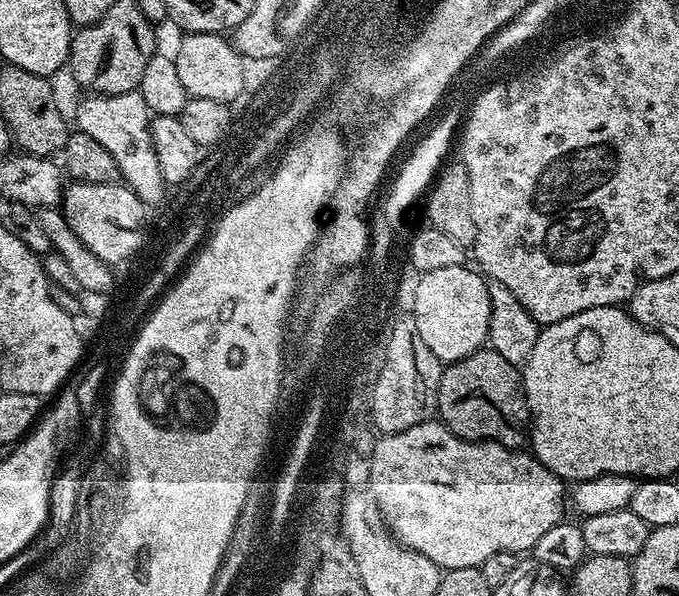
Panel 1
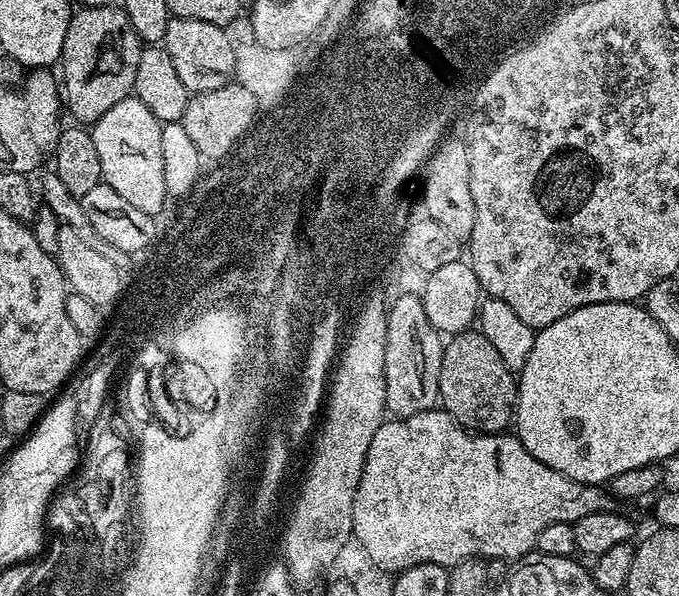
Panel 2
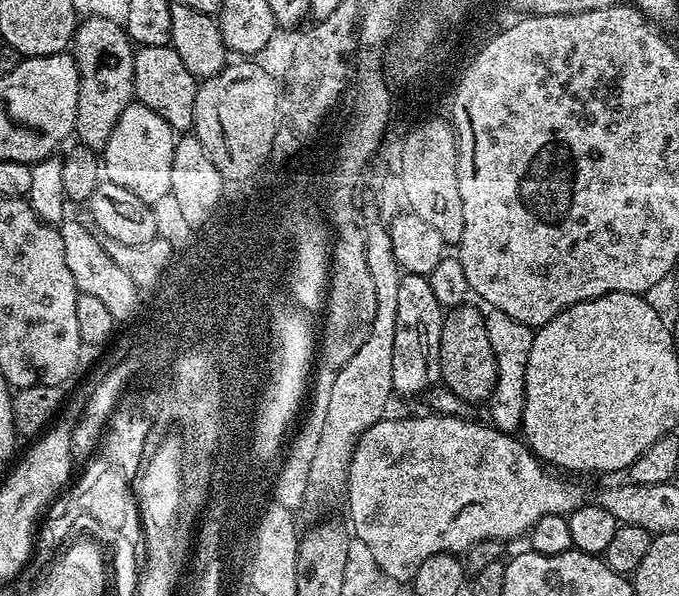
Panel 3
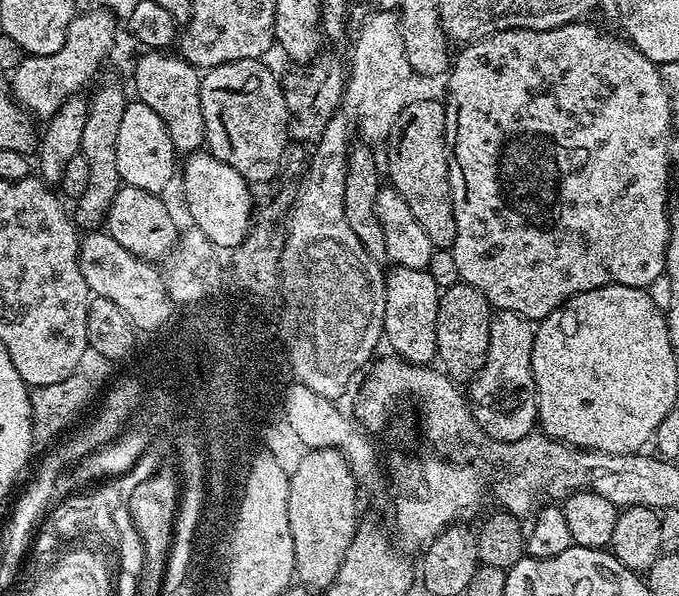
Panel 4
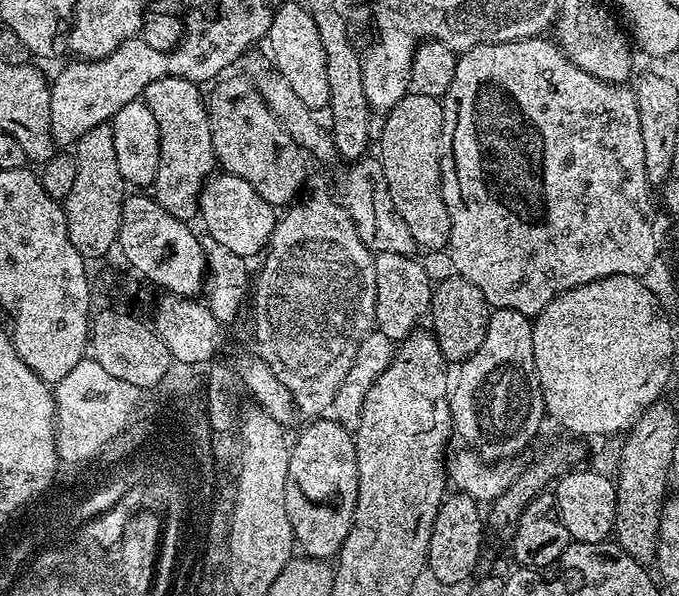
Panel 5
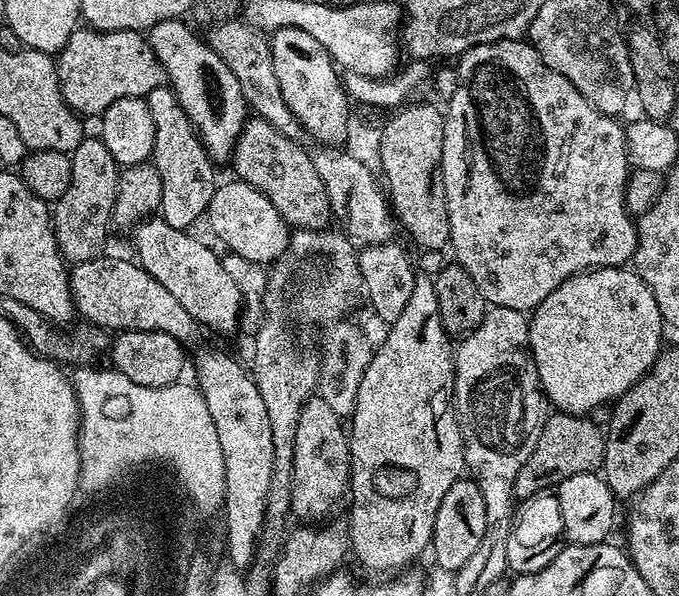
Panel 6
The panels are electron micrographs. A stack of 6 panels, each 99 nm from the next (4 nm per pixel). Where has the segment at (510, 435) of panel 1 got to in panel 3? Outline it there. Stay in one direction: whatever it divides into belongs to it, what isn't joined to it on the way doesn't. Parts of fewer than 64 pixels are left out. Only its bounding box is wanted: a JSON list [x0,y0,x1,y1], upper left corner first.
[440,302,496,405]

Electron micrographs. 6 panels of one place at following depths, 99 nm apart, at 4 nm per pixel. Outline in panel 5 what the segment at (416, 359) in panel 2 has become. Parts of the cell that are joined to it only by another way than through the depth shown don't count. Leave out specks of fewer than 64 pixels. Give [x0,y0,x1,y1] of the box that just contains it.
[374,253,432,342]

